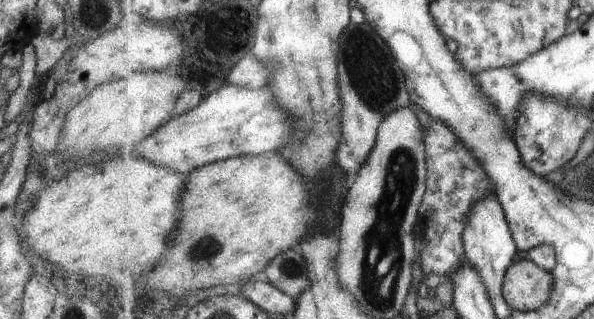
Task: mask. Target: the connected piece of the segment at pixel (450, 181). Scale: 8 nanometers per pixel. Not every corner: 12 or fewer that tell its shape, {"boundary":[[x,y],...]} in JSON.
{"boundary":[[430,118],[419,262],[467,261],[471,209],[496,186],[454,129]]}

